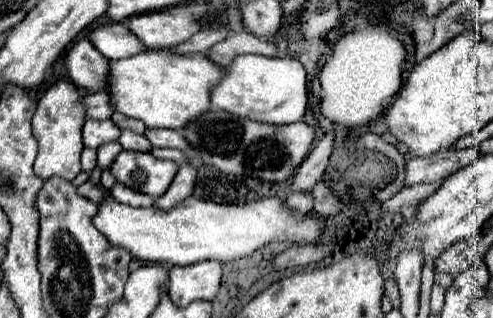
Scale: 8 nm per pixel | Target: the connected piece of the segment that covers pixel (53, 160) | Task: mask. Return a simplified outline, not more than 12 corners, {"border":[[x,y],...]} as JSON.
{"border":[[68,80],[38,100],[34,172],[74,180],[84,108]]}

